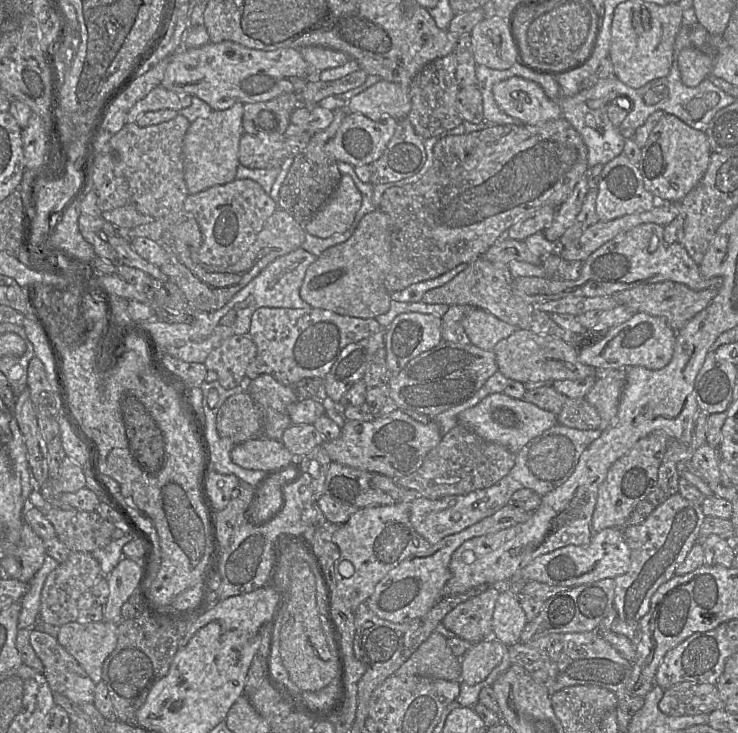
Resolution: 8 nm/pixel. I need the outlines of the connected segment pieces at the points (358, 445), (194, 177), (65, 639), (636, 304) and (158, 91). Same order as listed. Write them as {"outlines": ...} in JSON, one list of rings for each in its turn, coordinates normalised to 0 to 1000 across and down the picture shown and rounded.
{"outlines":[[[[543,558],[503,574],[469,573],[459,598],[436,604],[449,629],[499,644],[541,652],[562,644],[579,618],[598,602],[599,593],[588,572],[570,577]]],[[[318,141],[305,150],[287,150],[256,171],[248,191],[248,235],[256,265],[320,244],[324,196],[329,181],[331,142]]],[[[110,836],[108,844],[103,849],[88,851],[80,857],[76,869],[79,877],[88,884],[88,887],[106,903],[106,906],[115,914],[118,921],[130,935],[138,929],[138,909],[144,898],[153,889],[159,880],[160,870],[160,850],[157,849],[111,849]]],[[[898,383],[839,397],[831,401],[829,405],[837,416],[844,416],[860,427],[873,426],[900,434],[913,450],[919,452],[940,431],[954,423],[972,400],[973,394],[939,396],[924,386]]],[[[214,116],[176,149],[171,168],[183,168],[186,161],[201,151],[233,149],[243,151],[259,142],[260,130],[241,127]]]]}

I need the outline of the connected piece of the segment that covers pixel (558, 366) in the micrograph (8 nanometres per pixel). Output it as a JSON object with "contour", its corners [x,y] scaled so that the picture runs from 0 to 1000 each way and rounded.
{"contour":[[[701,449],[690,460],[676,465],[667,477],[675,506],[686,516],[706,523],[741,518],[786,518],[798,513],[810,516],[812,506],[783,490],[783,477],[774,469],[744,456],[726,456]]]}

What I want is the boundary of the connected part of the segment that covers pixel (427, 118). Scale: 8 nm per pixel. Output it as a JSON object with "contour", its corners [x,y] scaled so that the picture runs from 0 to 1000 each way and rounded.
{"contour":[[[615,71],[583,85],[570,94],[554,117],[557,149],[550,160],[565,184],[579,190],[617,176],[626,169],[627,164],[618,142],[622,121],[618,109],[618,76]]]}

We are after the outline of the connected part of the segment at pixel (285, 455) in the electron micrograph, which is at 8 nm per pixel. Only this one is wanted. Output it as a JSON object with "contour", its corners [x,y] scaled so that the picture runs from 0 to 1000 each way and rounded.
{"contour":[[[350,596],[331,602],[312,617],[314,629],[328,638],[371,644],[400,633],[404,626],[379,600]]]}

